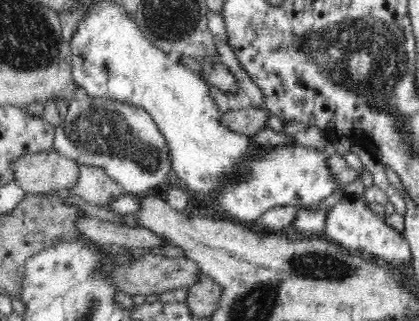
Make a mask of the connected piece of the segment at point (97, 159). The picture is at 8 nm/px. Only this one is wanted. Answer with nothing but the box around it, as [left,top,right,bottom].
[54,96,173,195]

